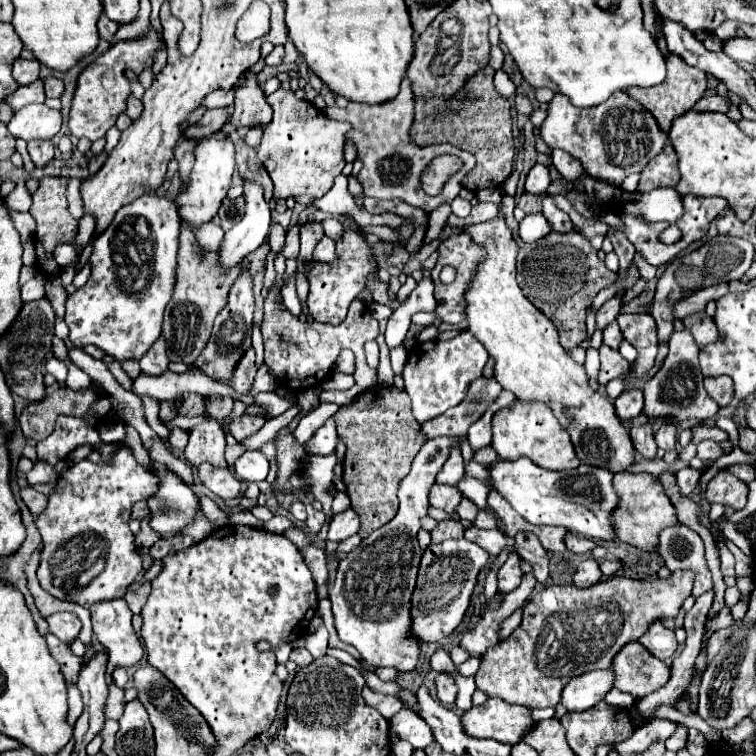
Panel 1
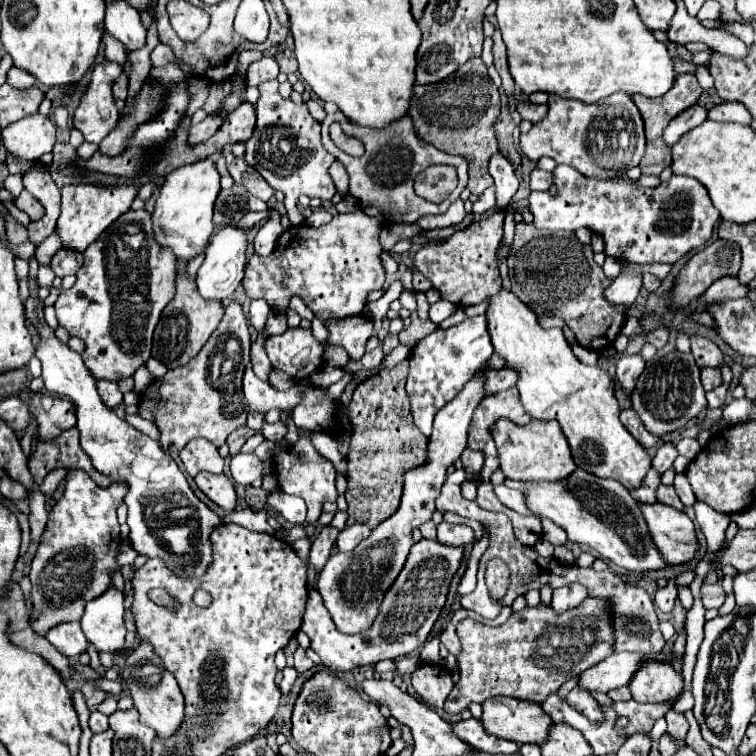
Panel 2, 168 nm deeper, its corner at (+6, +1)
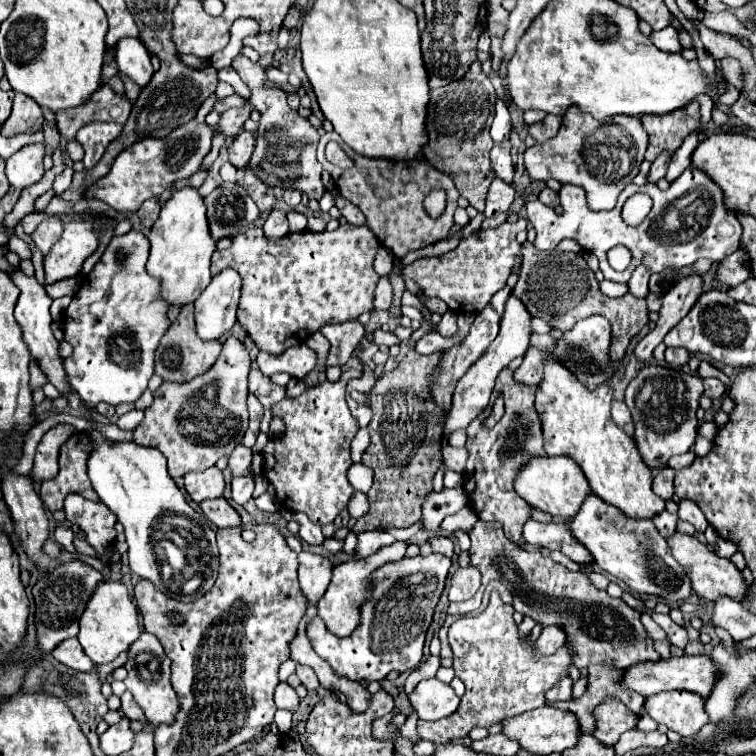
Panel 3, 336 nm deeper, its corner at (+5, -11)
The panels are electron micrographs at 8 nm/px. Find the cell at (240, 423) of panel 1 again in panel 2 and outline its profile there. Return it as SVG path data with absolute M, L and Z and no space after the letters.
M240 426L240 428L236 428L230 436L228 436L228 446L230 446L230 456L234 456L238 450L240 450L240 446L250 438L250 436L254 436L256 432L252 430L252 428L248 428L248 426Z

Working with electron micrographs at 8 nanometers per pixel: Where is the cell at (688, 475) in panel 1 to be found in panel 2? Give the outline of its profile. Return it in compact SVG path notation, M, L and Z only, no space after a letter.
M684 472L676 474L676 478L674 478L674 490L676 490L676 494L678 494L678 498L682 500L684 506L692 506L696 502L696 496L694 496L692 486L690 486L690 482L688 482Z

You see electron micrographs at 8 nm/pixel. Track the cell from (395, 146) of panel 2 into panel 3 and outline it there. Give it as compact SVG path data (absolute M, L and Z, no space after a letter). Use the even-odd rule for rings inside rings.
M325 132L319 140L317 160L331 174L339 194L343 198L347 198L349 202L353 202L365 214L367 226L371 228L371 232L375 232L375 236L387 250L391 250L397 258L401 258L411 250L419 250L419 248L425 248L429 244L435 244L435 242L447 238L447 234L453 226L453 212L457 208L457 198L459 198L459 192L447 174L435 172L435 168L431 168L431 164L427 164L421 158L417 158L413 162L371 160L371 158L363 158L363 156L355 154L351 148L347 148L345 152L355 162L355 166L341 170L325 160L323 150L329 140L335 140L337 144L341 142L337 132ZM435 188L441 188L447 192L447 208L441 218L429 218L423 208L425 196Z

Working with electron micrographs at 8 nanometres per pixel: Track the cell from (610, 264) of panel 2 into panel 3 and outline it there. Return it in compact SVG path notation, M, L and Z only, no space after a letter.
M603 280L603 282L601 282L601 292L603 292L605 296L617 298L617 296L625 296L625 294L629 292L629 286L627 286L627 284L615 284L615 282Z

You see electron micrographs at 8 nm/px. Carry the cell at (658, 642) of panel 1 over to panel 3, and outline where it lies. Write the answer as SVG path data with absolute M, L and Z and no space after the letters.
M478 520L468 535L471 538L471 566L475 566L483 576L481 590L467 602L451 602L447 614L463 616L475 612L481 604L485 584L491 580L503 580L513 594L513 608L517 612L533 618L543 628L563 628L567 636L565 644L577 668L587 668L589 664L615 664L619 668L629 668L637 662L661 660L653 648L653 640L639 620L641 614L629 608L621 598L611 598L605 590L597 590L585 572L571 572L551 558L543 558L541 552L517 548L505 538L502 525L497 522Z

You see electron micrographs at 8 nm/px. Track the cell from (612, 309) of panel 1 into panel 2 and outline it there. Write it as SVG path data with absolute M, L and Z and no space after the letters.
M618 276L606 290L604 290L604 300L610 304L622 304L630 306L634 304L638 290L642 286L642 276Z

